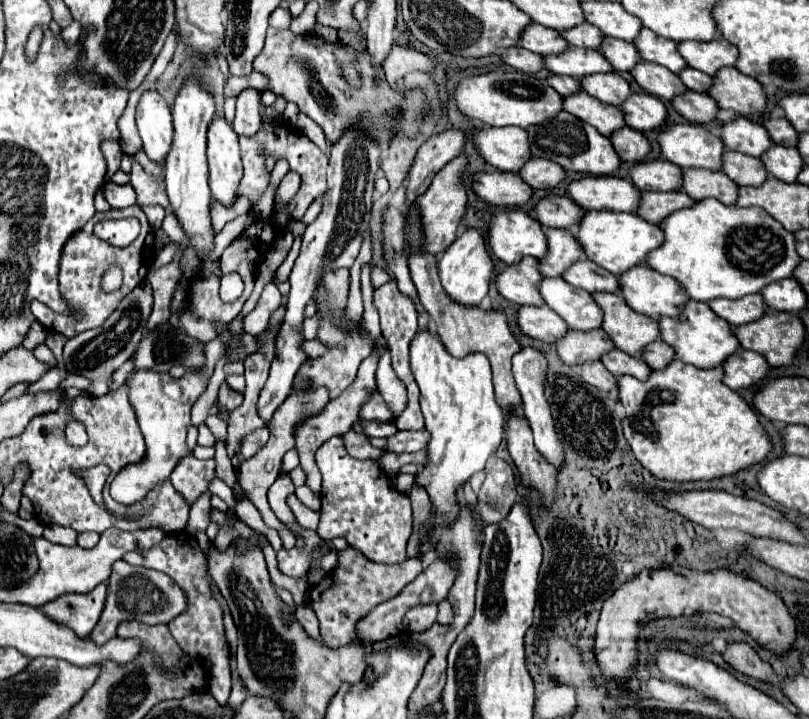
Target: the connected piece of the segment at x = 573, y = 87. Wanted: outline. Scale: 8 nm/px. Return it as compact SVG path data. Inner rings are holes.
M551 76L551 78L549 78L549 84L551 84L561 96L571 96L571 94L581 92L579 80L577 80L577 78L571 78L571 76Z

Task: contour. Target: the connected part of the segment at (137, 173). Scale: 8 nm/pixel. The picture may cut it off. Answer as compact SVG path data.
M133 160L133 170L131 170L131 186L137 192L137 204L139 206L160 205L164 208L170 206L167 194L165 194L165 184L153 178L151 174L147 176L143 168Z

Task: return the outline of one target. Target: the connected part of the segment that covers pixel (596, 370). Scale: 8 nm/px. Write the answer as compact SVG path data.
M587 362L581 366L581 376L587 384L599 390L617 390L617 378L601 364L601 362Z

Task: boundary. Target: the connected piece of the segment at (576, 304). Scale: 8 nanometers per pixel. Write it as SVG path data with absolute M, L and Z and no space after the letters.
M545 278L539 290L545 304L555 310L571 330L591 332L601 328L603 314L589 292L569 286L563 278Z

